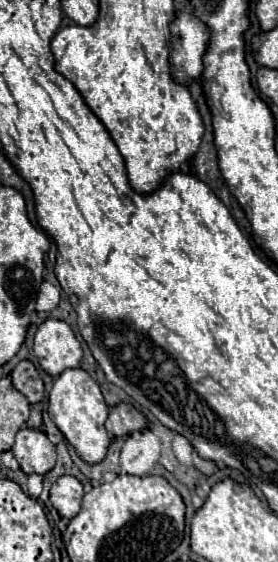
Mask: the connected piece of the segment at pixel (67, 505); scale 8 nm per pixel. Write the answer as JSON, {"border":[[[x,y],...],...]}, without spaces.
{"border":[[[62,475],[50,489],[50,503],[60,513],[60,517],[72,519],[80,511],[82,495],[84,495],[82,483],[76,477]]]}

